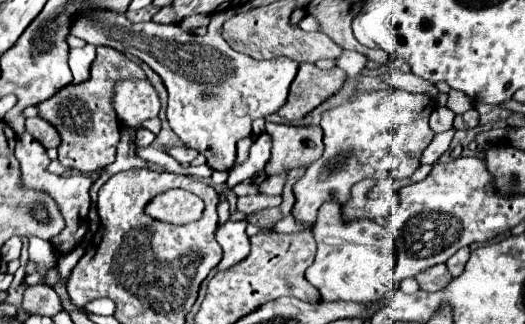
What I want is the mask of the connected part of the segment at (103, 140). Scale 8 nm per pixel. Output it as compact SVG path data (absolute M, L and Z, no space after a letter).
M98 47L98 55L92 63L92 77L82 85L68 85L54 97L38 105L40 117L46 117L58 133L62 133L62 145L58 147L58 161L64 167L78 169L80 173L94 173L110 165L116 157L116 145L120 141L120 123L110 107L110 93L118 77L146 77L140 65L128 59L124 53L112 47Z

